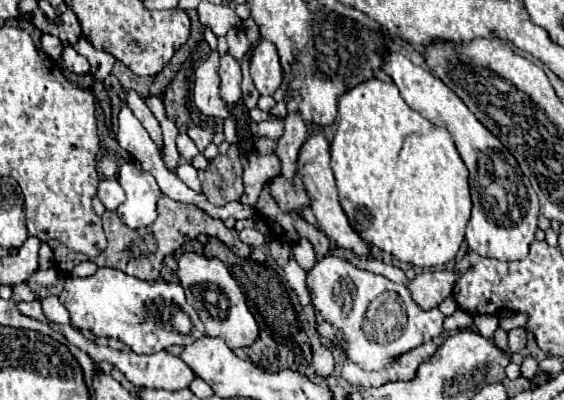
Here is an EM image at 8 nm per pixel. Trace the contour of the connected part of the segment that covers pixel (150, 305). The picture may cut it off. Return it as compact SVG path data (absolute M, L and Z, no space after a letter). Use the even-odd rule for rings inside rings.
M97 268L93 276L87 278L67 278L63 292L59 294L61 304L69 310L71 326L77 330L89 330L95 336L105 336L105 338L115 338L127 344L135 354L153 354L159 350L165 350L173 344L189 346L193 340L205 336L205 328L195 314L195 310L187 304L185 292L179 284L171 282L161 282L161 280L139 280L135 276L129 276L121 270L115 268ZM161 304L175 304L179 306L185 314L189 314L193 322L193 330L183 336L175 332L163 318Z

